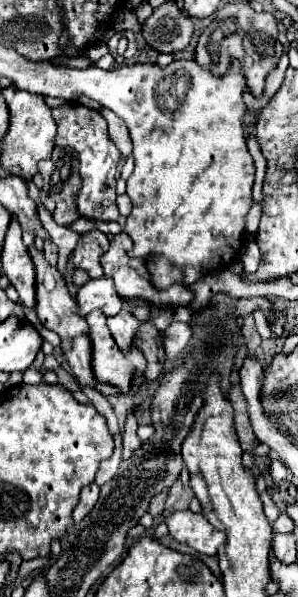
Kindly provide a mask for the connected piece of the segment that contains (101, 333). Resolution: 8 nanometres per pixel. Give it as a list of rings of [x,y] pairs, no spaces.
[[[102,311],[88,313],[86,321],[90,325],[90,337],[92,337],[94,377],[98,377],[98,381],[102,383],[116,385],[122,393],[128,393],[132,389],[134,377],[146,371],[144,355],[136,347],[122,351],[114,343],[110,331],[104,329],[106,315]]]

